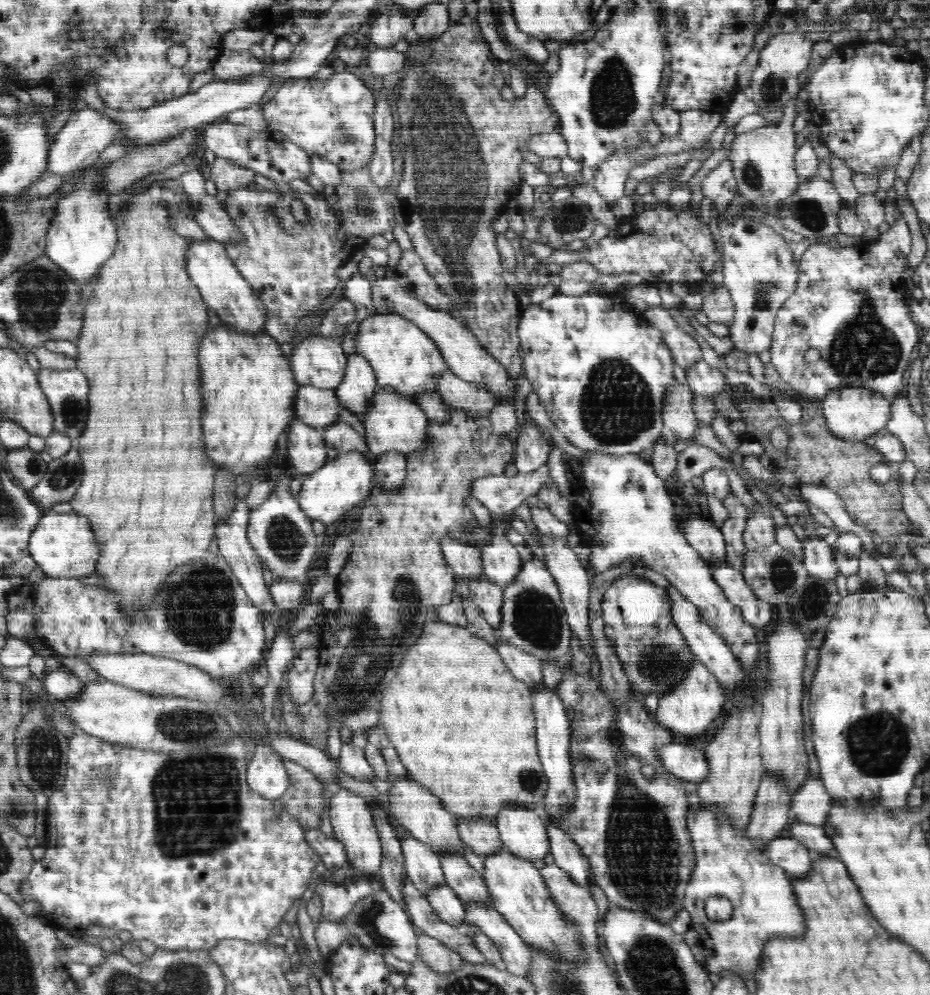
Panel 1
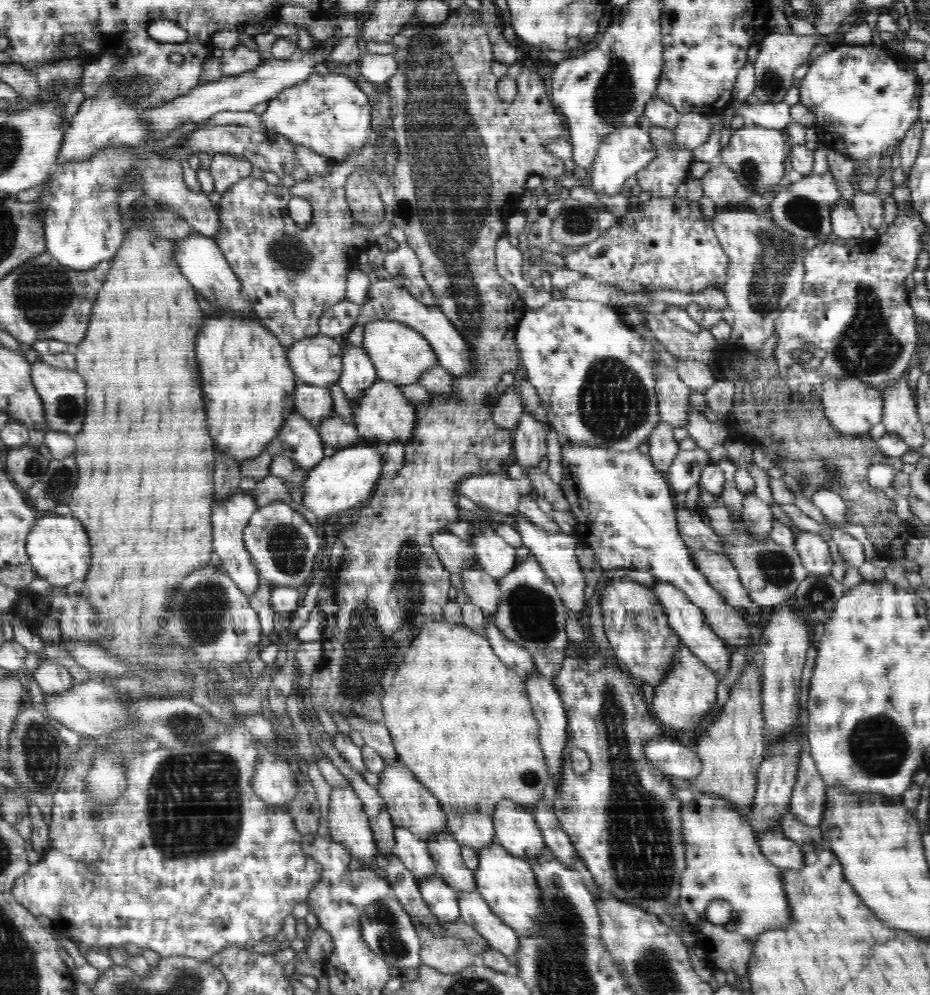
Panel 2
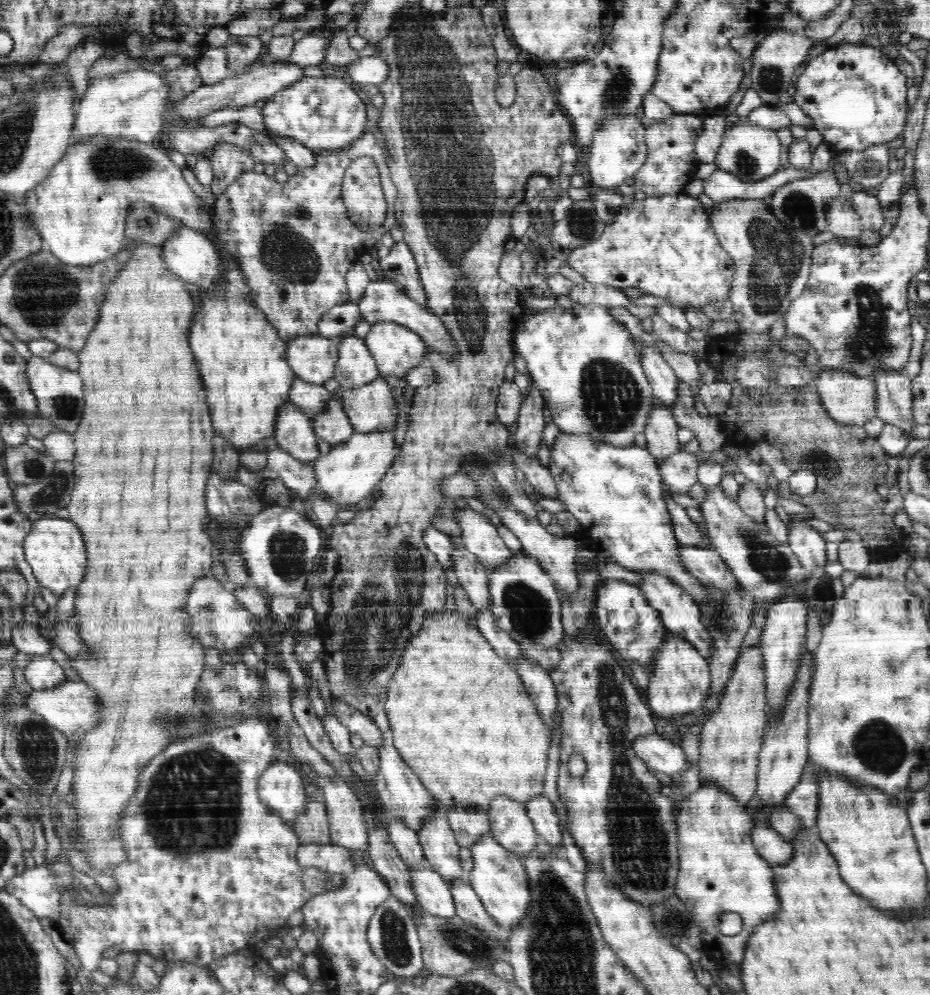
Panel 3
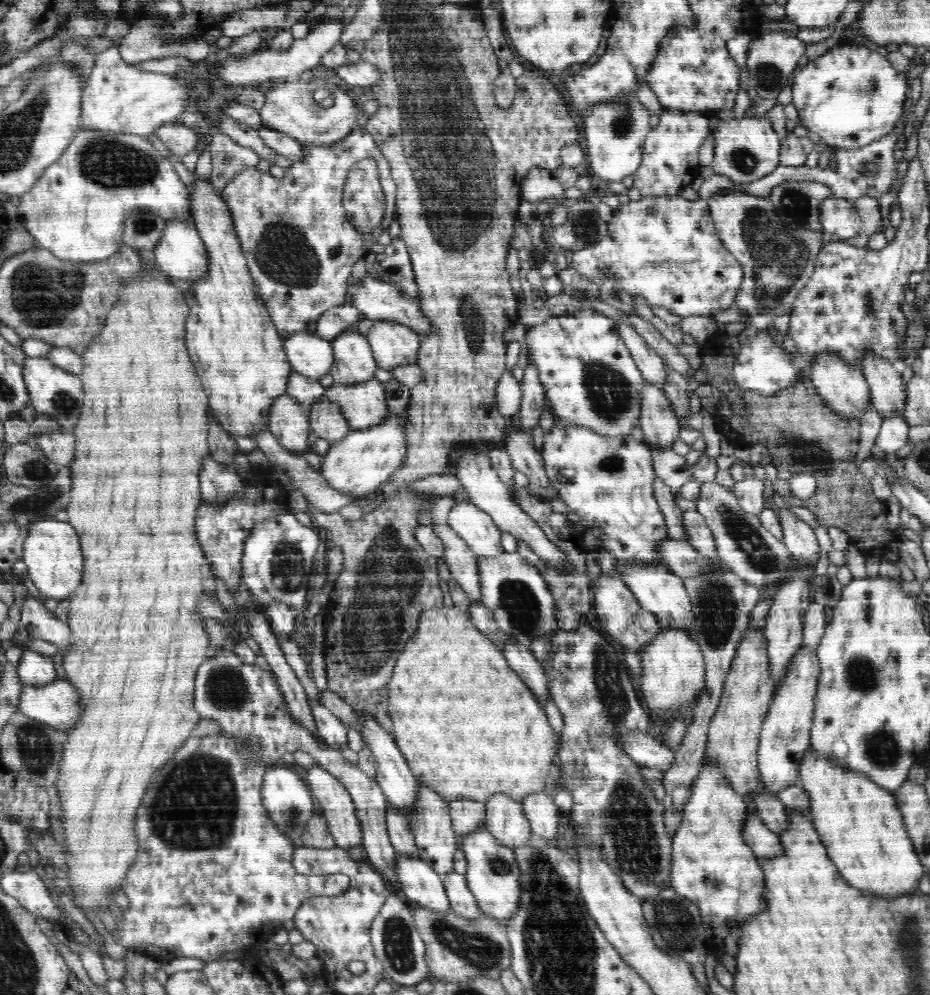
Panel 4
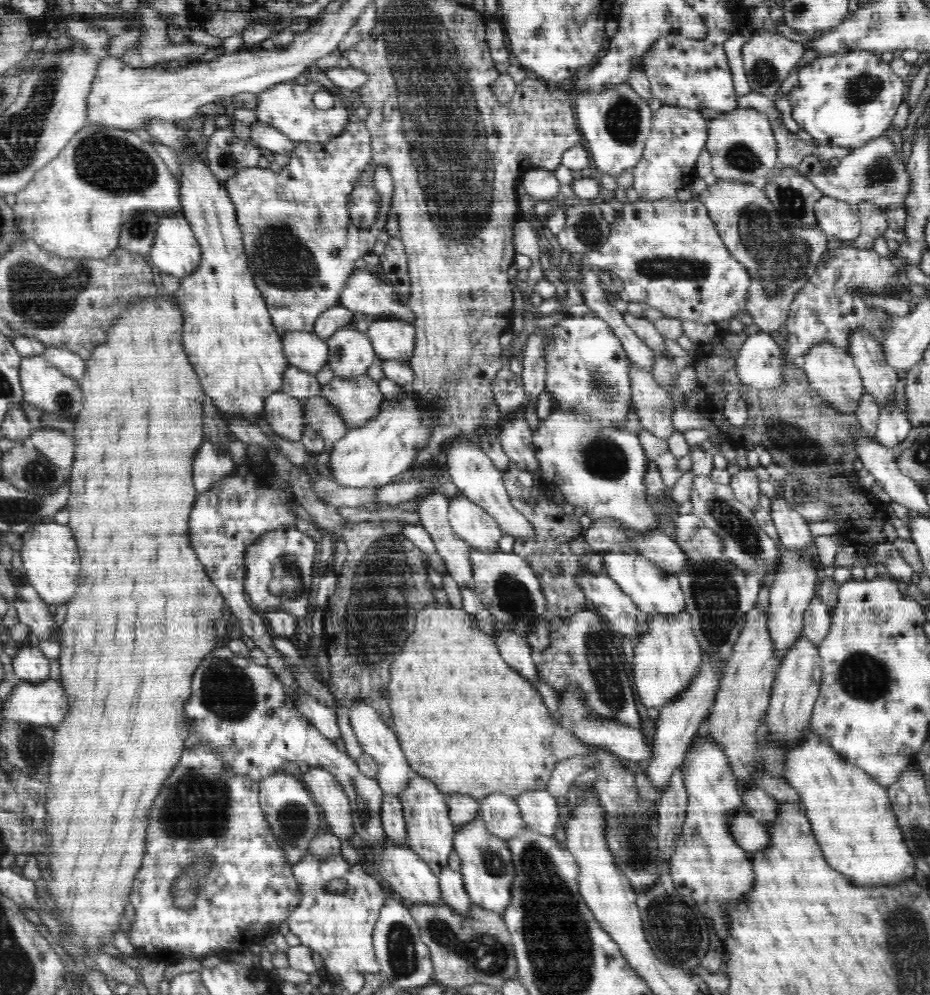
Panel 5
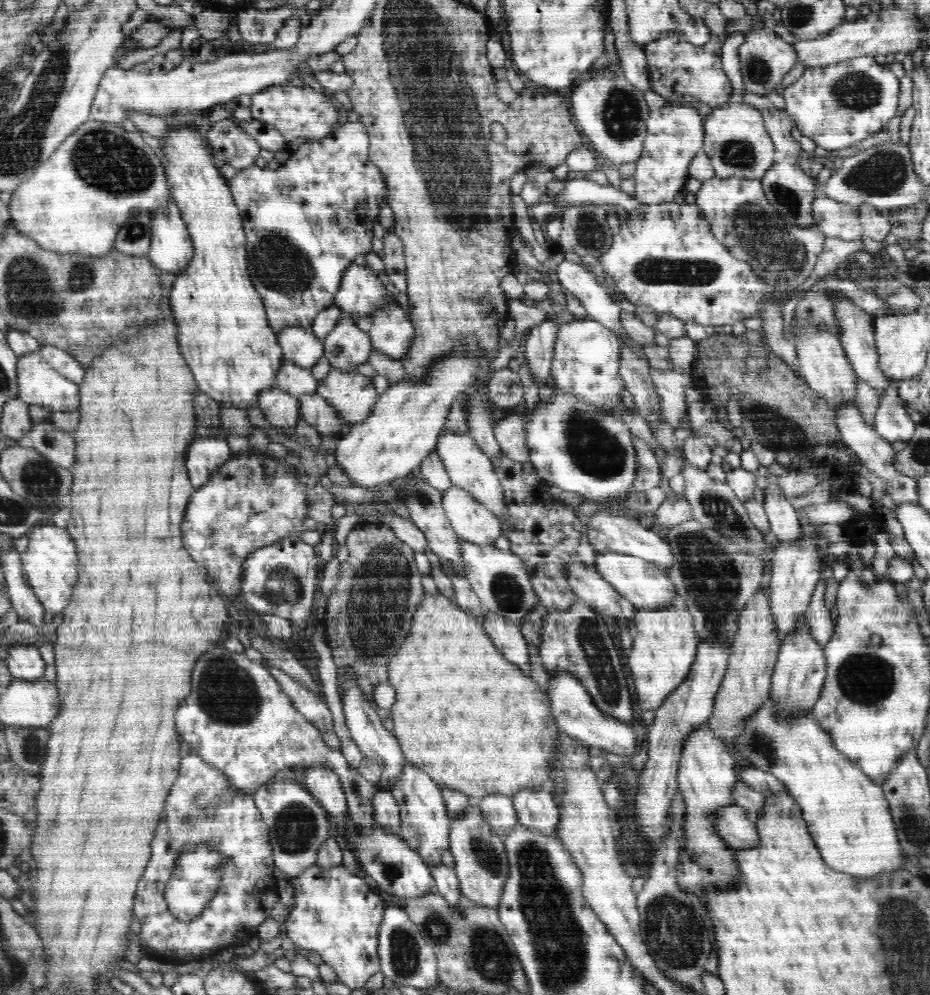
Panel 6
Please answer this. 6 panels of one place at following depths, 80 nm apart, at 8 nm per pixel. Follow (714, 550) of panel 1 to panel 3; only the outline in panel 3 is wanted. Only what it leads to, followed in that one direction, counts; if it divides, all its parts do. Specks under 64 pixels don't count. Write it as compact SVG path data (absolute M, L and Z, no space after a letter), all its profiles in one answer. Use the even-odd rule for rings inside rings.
M662 483L662 497L666 501L668 513L672 518L672 524L675 537L680 545L684 546L697 546L706 549L712 548L712 544L708 536L703 536L698 525L692 522L688 517L687 510L678 506L671 496L671 491L666 483Z

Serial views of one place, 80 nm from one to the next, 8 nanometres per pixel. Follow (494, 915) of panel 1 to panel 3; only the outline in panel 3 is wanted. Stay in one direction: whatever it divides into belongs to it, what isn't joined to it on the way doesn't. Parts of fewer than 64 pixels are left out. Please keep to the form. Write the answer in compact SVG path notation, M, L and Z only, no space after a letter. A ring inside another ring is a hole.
M462 879L451 880L451 893L456 906L456 915L468 925L483 930L488 936L496 938L505 949L510 948L510 929L500 927L498 922L486 912L480 897L474 892L468 881Z

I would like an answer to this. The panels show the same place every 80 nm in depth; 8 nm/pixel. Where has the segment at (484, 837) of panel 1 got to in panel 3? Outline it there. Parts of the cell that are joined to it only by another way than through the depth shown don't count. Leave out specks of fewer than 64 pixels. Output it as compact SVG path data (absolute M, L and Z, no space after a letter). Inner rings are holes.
M456 805L446 811L446 817L448 817L448 823L450 823L452 831L454 831L458 846L470 847L482 835L491 832L488 813L478 805Z

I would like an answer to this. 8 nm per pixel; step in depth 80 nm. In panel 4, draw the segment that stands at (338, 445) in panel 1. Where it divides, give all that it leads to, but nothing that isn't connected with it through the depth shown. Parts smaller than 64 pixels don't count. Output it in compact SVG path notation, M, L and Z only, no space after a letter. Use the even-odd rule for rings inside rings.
M325 396L308 408L311 432L328 441L330 446L344 440L351 431L348 421L341 413L340 406Z

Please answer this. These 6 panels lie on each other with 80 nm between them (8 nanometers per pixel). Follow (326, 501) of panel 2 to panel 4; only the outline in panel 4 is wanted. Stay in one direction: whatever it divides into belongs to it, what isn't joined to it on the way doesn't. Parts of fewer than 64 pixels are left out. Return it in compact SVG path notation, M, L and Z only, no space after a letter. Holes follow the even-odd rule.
M390 413L380 425L372 426L366 430L351 430L340 442L334 443L329 452L325 455L324 462L320 474L332 486L345 494L350 494L355 499L360 499L362 502L369 500L374 495L374 490L382 487L396 470L399 470L404 465L405 457L407 456L407 417Z

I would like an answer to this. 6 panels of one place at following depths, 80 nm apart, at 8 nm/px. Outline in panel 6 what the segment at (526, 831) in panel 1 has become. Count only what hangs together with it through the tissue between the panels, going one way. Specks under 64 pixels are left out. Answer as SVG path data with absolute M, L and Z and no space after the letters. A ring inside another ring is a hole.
M488 794L477 800L484 820L492 827L492 831L503 838L511 832L519 822L513 798L505 794Z

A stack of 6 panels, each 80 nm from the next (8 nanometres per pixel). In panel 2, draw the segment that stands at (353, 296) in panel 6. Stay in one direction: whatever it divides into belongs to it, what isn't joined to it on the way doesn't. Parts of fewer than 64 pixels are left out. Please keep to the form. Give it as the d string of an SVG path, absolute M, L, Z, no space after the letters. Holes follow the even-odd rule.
M381 275L374 284L370 285L368 298L361 306L358 322L354 326L364 326L368 322L378 319L397 320L414 328L423 334L435 350L438 364L447 368L453 375L463 375L473 369L473 354L463 336L454 328L454 325L445 317L445 314L436 306L426 306L418 302L406 289L398 285L397 281L385 275Z

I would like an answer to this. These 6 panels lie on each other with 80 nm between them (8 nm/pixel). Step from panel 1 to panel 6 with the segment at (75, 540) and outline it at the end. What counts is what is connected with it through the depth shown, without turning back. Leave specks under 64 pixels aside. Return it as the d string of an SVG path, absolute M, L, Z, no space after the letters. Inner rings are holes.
M38 524L27 534L29 544L21 554L21 561L28 584L33 588L46 612L62 613L72 598L79 578L78 551L67 529L52 524Z

